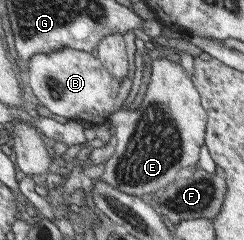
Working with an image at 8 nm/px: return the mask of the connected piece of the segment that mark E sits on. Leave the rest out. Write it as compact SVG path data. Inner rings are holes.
M159 58L151 60L149 84L138 108L126 110L122 106L111 114L109 124L116 140L115 148L104 163L99 180L127 195L141 196L164 189L195 167L203 144L205 112L199 92L195 91L181 66Z

